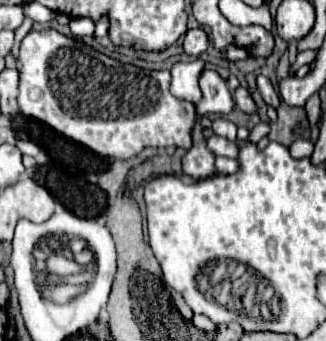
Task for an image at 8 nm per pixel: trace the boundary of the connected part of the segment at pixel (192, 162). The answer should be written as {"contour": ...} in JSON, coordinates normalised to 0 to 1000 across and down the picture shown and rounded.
{"contour":[[[607,337],[607,355],[595,367],[595,384],[589,384],[589,408],[595,408],[595,425],[564,449],[558,460],[558,501],[571,513],[583,513],[589,525],[632,525],[644,513],[663,507],[663,490],[656,490],[656,455],[650,443],[632,431],[632,408],[620,396],[620,367],[613,367],[613,337]]]}

